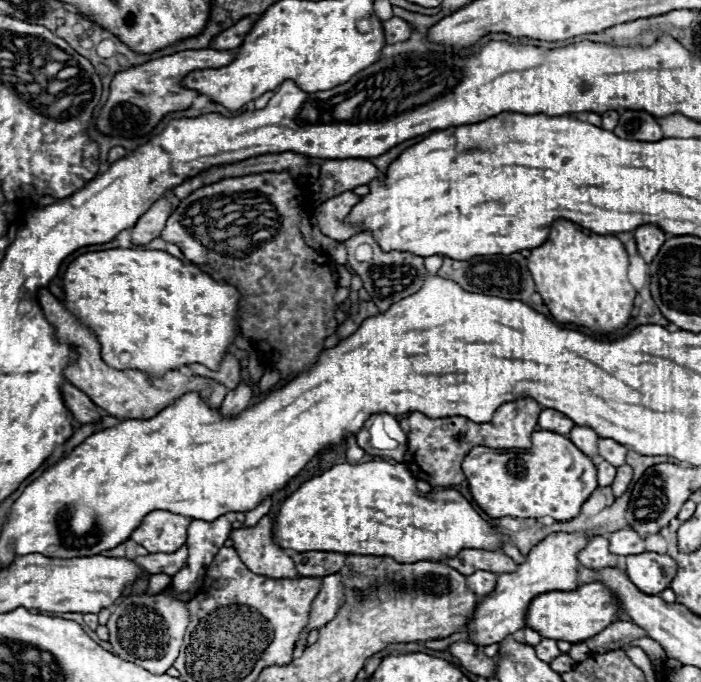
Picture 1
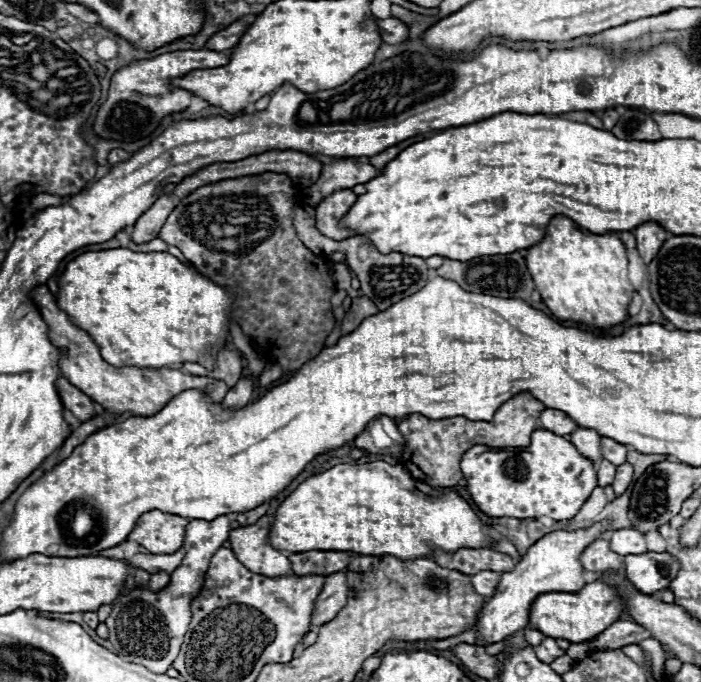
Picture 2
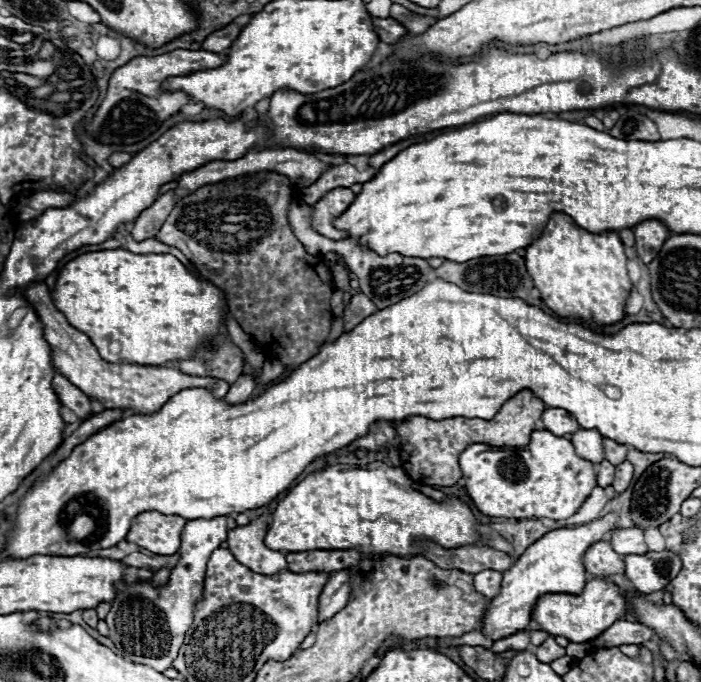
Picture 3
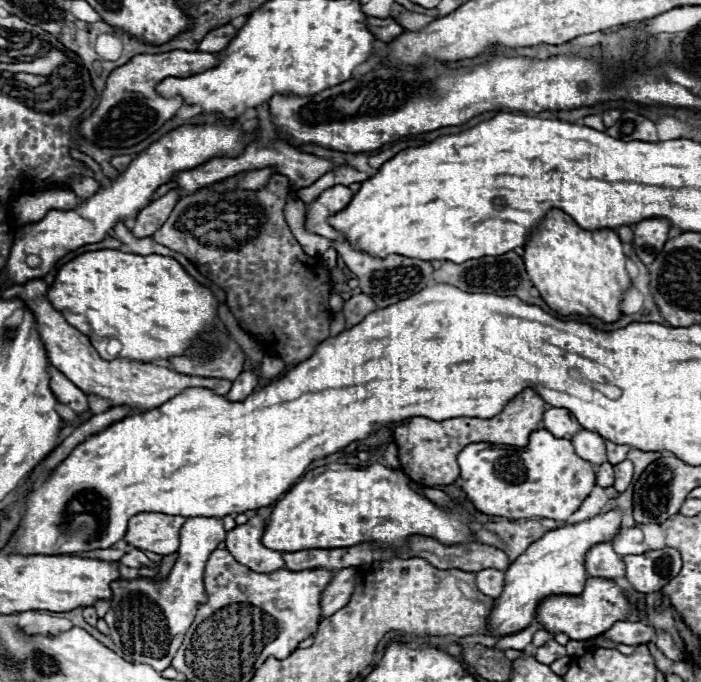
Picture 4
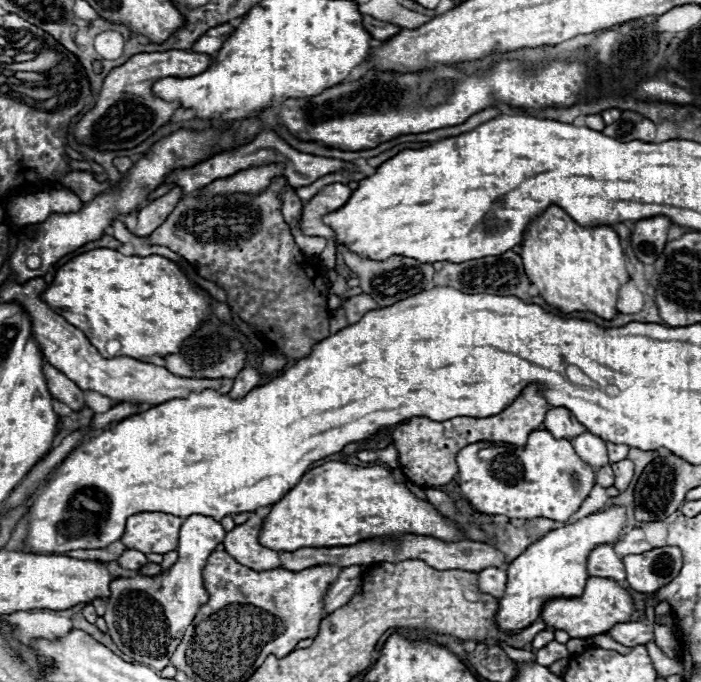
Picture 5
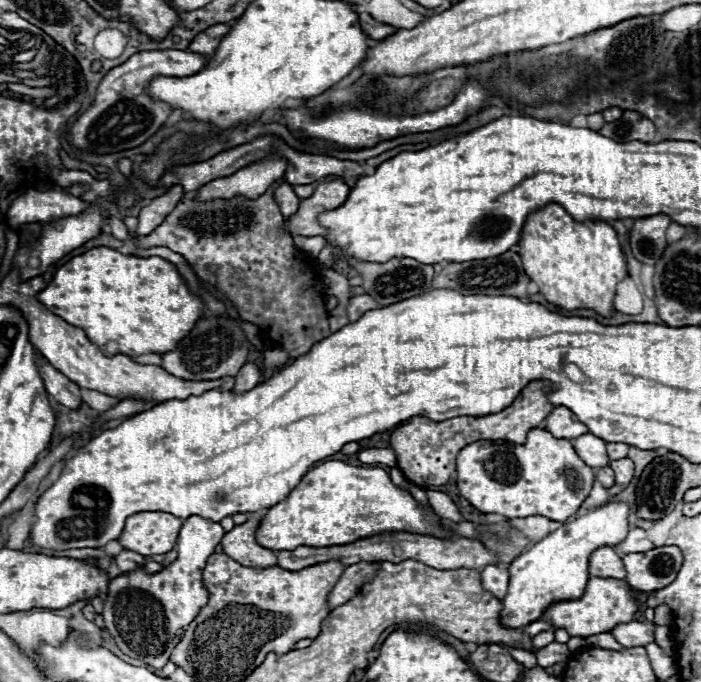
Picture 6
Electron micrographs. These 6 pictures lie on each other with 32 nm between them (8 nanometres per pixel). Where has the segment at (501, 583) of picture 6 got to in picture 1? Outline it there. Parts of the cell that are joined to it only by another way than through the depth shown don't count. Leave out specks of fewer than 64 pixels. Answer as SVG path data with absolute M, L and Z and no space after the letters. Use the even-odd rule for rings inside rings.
M478 570L468 576L468 588L480 596L488 596L494 590L496 582L498 582L498 574L486 570Z

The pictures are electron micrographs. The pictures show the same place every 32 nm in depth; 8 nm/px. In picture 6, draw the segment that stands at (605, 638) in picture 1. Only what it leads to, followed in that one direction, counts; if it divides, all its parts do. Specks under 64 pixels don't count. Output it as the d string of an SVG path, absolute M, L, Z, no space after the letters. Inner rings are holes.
M626 622L626 624L618 624L616 628L612 628L610 632L614 634L614 638L626 646L626 648L634 648L634 646L646 646L650 642L654 642L654 624L650 622Z

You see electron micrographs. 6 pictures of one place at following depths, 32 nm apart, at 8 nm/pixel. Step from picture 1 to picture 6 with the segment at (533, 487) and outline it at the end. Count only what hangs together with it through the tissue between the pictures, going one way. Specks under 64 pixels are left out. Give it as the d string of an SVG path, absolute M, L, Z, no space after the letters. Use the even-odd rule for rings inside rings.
M542 428L530 430L526 444L510 444L506 440L468 444L458 454L456 472L460 496L480 512L502 514L506 518L546 516L558 522L566 522L578 512L594 482L594 470L578 458L570 440L554 438Z

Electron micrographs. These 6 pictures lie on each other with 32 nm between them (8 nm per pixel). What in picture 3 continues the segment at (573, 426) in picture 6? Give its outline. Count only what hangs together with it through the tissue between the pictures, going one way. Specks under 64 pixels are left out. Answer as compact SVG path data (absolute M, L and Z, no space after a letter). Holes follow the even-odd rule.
M558 408L544 410L540 426L550 430L554 436L570 436L574 434L574 430L580 430L578 422L574 422L574 418L566 414L566 410L558 410Z

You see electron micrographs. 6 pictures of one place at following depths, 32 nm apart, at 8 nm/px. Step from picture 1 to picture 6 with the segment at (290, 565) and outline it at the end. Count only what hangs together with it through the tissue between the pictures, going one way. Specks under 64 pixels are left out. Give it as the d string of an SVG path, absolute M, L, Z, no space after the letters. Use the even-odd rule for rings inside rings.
M248 520L240 526L234 526L230 532L224 534L220 546L222 552L244 566L254 568L268 568L276 566L276 552L262 548L256 544L256 528L258 520Z

